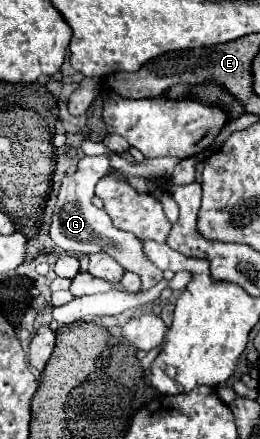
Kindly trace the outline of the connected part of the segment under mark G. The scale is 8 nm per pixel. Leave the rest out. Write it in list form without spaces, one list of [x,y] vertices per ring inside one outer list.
[[[94,155],[94,157],[82,157],[78,161],[78,171],[72,175],[66,175],[58,193],[58,201],[56,201],[56,209],[54,209],[54,217],[50,223],[50,237],[52,241],[68,251],[68,253],[80,253],[80,255],[92,255],[98,251],[106,251],[108,255],[112,255],[124,269],[134,271],[142,277],[142,287],[150,289],[156,283],[162,281],[162,270],[156,265],[152,265],[144,253],[142,253],[142,243],[140,239],[134,237],[134,233],[116,229],[108,217],[108,213],[104,209],[98,209],[92,205],[92,197],[94,197],[94,187],[96,181],[102,179],[110,169],[110,159],[108,155]]]

